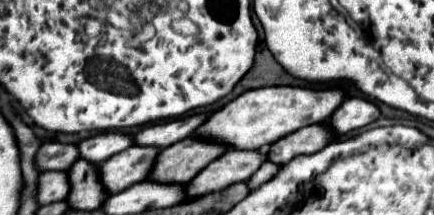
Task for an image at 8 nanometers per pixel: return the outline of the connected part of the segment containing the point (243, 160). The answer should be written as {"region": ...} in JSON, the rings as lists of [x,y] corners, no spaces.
{"region":[[[229,149],[225,155],[209,163],[193,181],[189,181],[189,199],[221,191],[233,183],[247,181],[265,161],[265,153],[259,151],[235,151]]]}

